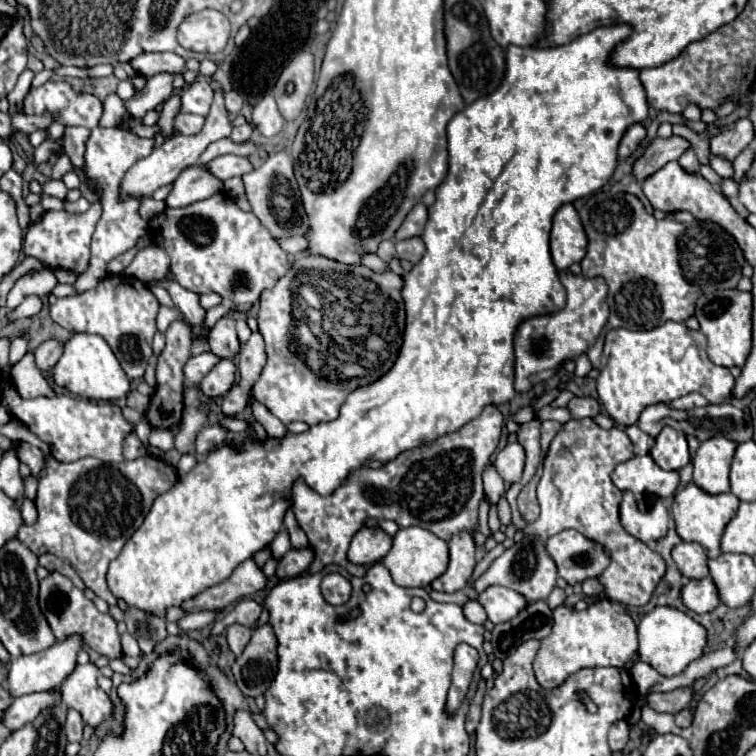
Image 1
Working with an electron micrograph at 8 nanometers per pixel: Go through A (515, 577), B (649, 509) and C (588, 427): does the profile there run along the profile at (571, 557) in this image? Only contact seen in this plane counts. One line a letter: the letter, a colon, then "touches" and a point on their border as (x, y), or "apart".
A: touches (551, 558)
B: apart
C: touches (586, 538)

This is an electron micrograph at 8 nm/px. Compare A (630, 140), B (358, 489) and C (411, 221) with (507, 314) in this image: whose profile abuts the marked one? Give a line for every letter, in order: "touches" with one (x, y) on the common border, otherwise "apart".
A: touches (622, 137)
B: touches (385, 464)
C: touches (425, 222)

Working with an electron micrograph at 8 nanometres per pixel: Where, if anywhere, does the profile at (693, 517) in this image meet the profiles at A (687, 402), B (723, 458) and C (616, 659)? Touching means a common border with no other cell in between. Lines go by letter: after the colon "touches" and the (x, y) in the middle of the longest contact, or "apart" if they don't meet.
A: apart
B: touches (706, 490)
C: apart

